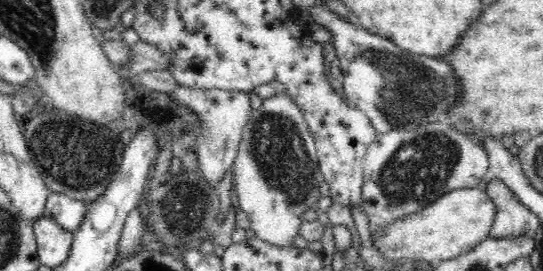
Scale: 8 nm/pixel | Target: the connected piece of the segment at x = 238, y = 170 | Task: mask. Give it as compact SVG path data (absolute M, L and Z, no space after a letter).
M287 92L263 100L261 107L253 111L248 125L242 134L235 158L235 187L237 187L240 208L251 219L251 229L261 239L279 249L295 247L293 239L299 236L303 221L301 214L309 210L318 210L319 187L323 185L323 174L318 167L315 138L308 129L302 110Z

